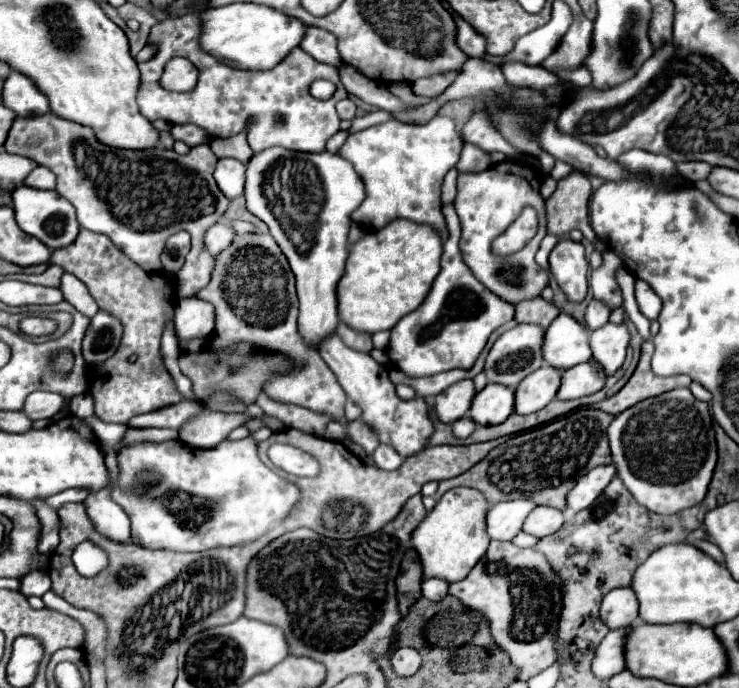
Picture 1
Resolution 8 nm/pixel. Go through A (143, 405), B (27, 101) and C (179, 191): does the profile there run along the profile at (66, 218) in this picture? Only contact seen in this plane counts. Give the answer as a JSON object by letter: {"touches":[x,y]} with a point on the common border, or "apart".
{"A":{"touches":[68,245]},"B":"apart","C":{"touches":[71,205]}}

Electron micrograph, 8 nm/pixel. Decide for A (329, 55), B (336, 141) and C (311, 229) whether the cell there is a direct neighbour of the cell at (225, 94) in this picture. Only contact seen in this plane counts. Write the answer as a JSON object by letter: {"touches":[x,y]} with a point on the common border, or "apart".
{"A":{"touches":[315,58]},"B":{"touches":[329,139]},"C":{"touches":[289,149]}}

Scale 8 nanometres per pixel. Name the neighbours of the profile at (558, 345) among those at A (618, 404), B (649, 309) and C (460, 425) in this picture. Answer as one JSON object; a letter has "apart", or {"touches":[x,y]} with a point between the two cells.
{"A":"apart","B":"apart","C":"apart"}

